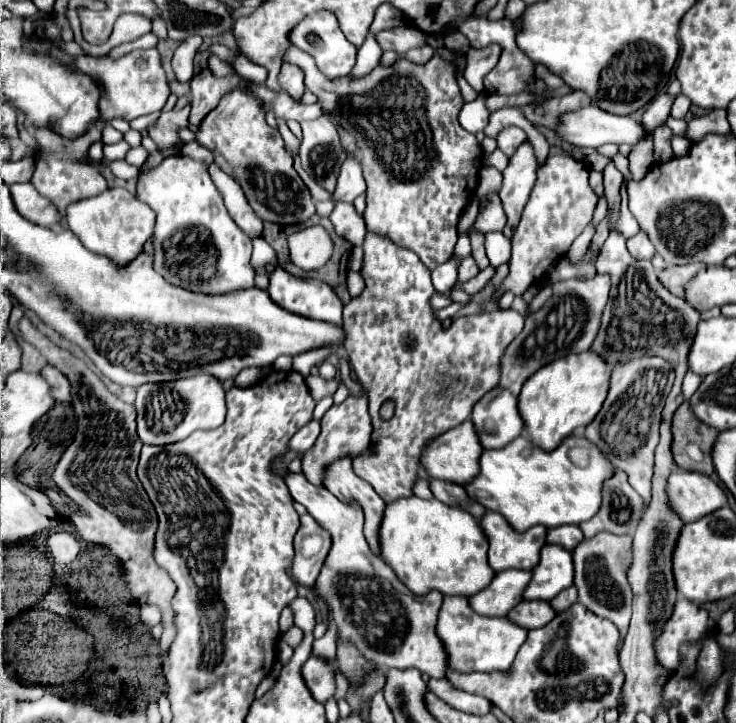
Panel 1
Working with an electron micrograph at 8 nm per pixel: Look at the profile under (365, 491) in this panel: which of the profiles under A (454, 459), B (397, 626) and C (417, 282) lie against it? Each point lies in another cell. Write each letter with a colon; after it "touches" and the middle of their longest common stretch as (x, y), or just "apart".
A: apart
B: touches (349, 503)
C: touches (366, 482)

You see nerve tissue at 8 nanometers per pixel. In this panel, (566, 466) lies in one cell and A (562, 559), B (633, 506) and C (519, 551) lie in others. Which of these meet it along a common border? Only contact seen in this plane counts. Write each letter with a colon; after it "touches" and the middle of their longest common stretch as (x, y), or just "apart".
A: apart
B: touches (601, 497)
C: touches (512, 526)

